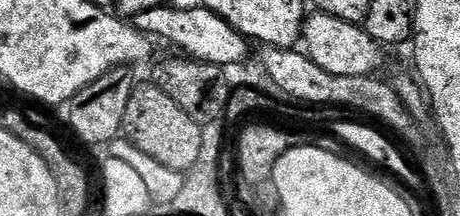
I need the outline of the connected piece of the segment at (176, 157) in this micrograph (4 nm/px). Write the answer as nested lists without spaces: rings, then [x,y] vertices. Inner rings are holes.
[[[151,81],[141,82],[130,93],[130,102],[126,104],[123,138],[132,142],[135,150],[141,151],[146,157],[154,157],[175,171],[185,173],[192,170],[198,161],[198,153],[202,153],[203,126],[185,113],[171,97],[166,97],[162,89],[158,89]]]

